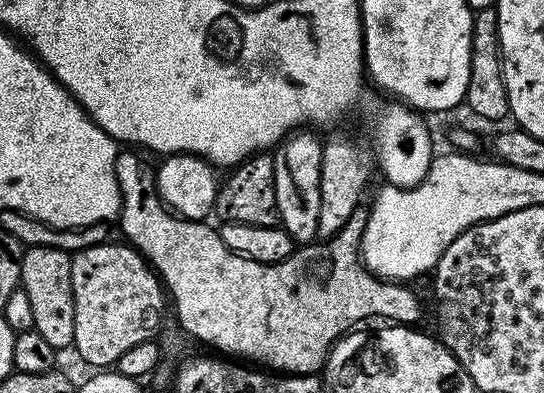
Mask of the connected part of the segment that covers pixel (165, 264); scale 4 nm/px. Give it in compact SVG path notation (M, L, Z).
M118 151L117 161L115 162L115 178L119 182L119 190L121 191L119 225L121 224L122 234L126 236L122 237L124 237L132 247L136 248L137 251L145 257L149 267L156 271L162 285L167 289L167 296L171 301L172 311L181 324L182 330L184 330L186 336L189 338L192 338L194 341L202 340L203 343L210 344L210 346L213 347L210 349L216 350L218 353L228 354L233 358L248 358L254 365L264 366L266 369L272 370L277 374L311 376L320 373L322 369L324 369L325 359L329 357L329 352L332 350L334 344L336 344L346 332L356 329L358 325L360 325L357 324L360 320L369 320L372 316L382 316L382 321L395 324L413 326L418 323L416 320L421 316L421 304L417 301L416 294L409 289L412 287L405 282L382 280L381 277L374 276L373 273L365 267L364 263L362 263L361 239L363 238L363 230L367 226L367 218L369 217L368 207L362 206L357 208L355 214L351 214L351 218L347 218L347 226L343 226L343 230L339 230L334 236L322 239L320 242L298 247L283 262L279 262L278 264L255 262L251 258L243 258L239 254L232 252L223 242L220 231L218 231L216 227L212 228L209 222L185 220L182 216L178 216L170 211L170 209L166 208L165 205L161 203L157 194L157 177L155 175L154 165L152 163L149 165L143 157L136 156L133 152L136 151Z

